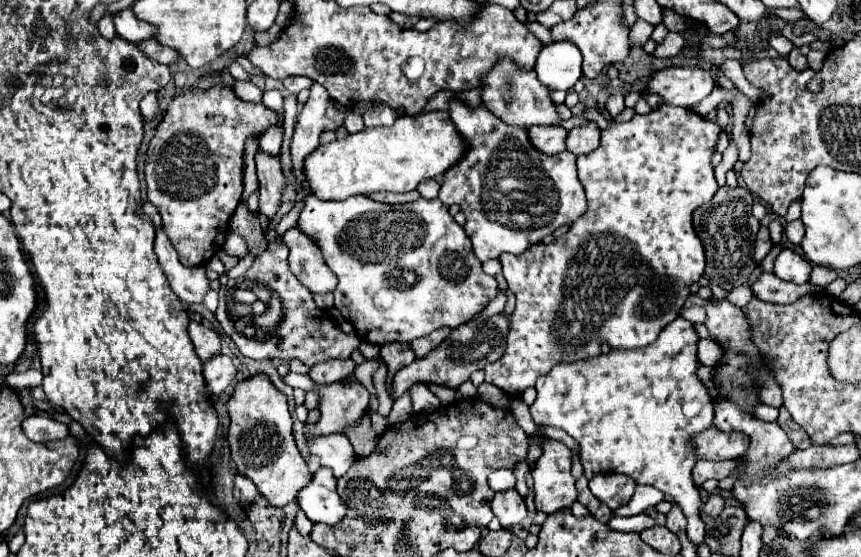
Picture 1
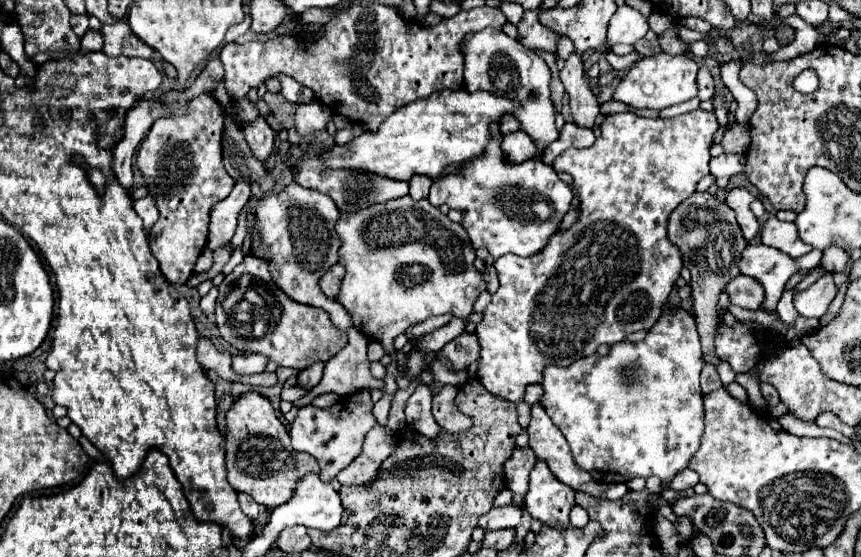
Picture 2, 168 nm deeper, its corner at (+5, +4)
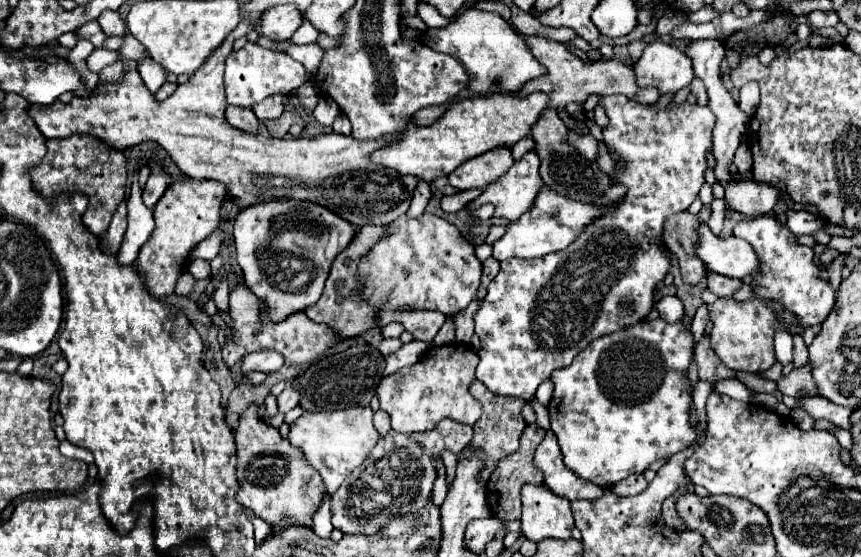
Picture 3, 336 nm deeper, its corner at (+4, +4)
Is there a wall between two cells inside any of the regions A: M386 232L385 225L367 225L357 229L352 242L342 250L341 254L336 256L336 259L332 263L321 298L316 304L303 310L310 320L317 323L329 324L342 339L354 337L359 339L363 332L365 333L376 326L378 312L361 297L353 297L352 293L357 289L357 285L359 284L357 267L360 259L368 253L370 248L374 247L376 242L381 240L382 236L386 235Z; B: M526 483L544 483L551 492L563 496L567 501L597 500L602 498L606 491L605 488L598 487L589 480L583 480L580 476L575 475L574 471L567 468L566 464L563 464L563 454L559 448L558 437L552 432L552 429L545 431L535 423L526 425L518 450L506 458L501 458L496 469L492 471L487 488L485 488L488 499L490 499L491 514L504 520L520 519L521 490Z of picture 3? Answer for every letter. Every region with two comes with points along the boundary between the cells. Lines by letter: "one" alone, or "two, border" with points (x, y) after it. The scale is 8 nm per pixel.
A: one
B: two, border (545, 431), (535, 448), (532, 459), (533, 463), (542, 473), (543, 482)

